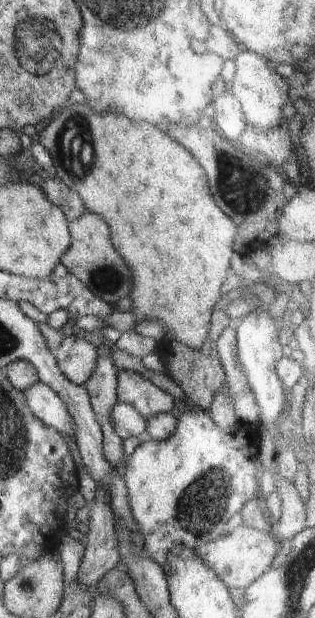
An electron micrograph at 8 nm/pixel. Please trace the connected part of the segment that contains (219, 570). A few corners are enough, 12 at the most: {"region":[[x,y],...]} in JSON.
{"region":[[235,521],[193,549],[228,590],[246,590],[281,545]]}

